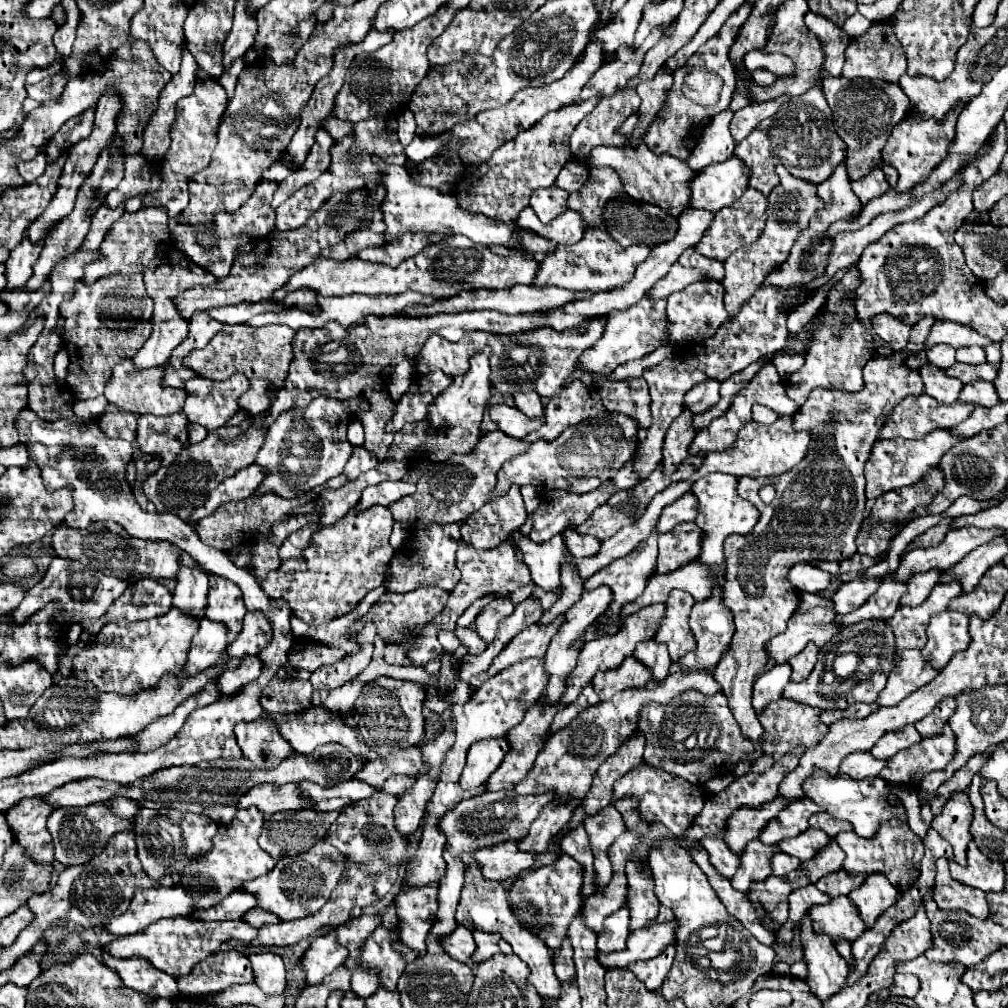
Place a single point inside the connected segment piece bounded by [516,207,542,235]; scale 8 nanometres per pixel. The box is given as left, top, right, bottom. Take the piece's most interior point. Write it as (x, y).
(527, 218)

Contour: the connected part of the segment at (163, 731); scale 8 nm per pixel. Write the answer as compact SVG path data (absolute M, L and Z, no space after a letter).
M216 683L214 685L206 685L206 689L202 689L202 693L198 693L198 697L188 697L186 701L182 701L182 705L178 705L178 709L172 715L164 715L154 719L146 729L142 729L136 735L128 735L128 739L132 739L136 743L134 751L154 751L162 745L166 745L170 741L170 737L174 737L178 733L178 729L182 727L184 719L196 709L196 707L204 707L208 703L218 701L218 691L216 691Z

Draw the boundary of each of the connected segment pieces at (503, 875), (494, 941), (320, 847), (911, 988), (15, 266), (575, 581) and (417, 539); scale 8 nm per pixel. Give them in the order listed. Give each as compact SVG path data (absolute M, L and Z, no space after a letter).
M504 841L492 847L482 847L474 851L474 859L484 875L484 879L506 881L514 879L522 871L534 865L532 853L522 853L516 841Z
M474 931L474 941L476 941L476 951L472 953L472 961L474 965L490 959L492 955L496 955L498 949L498 941L500 937L494 933L482 933L482 931Z
M320 841L306 853L280 857L276 861L276 867L270 873L242 883L242 891L254 895L260 909L274 913L282 921L292 921L292 919L302 919L320 911L328 903L334 887L338 885L342 871L344 871L342 853L338 853L336 849L330 849L330 845Z
M894 975L894 983L886 989L888 995L902 995L902 997L914 997L918 993L918 977L916 975Z
M28 230L24 235L24 241L18 243L16 249L12 249L6 265L6 277L8 277L8 289L14 289L18 285L26 285L26 281L32 277L32 265L36 263L40 251L44 247L44 239L30 241Z
M562 559L562 593L560 593L560 599L554 603L554 609L550 609L550 613L544 613L540 623L550 623L552 617L558 617L562 613L566 613L566 609L570 609L570 605L574 605L582 593L582 581L576 573L576 569L570 569L570 563L566 559Z
M430 523L418 527L408 541L408 545L392 559L392 579L388 581L388 591L406 593L418 587L440 587L444 591L454 589L460 581L460 571L456 567L456 549L460 541L462 523Z

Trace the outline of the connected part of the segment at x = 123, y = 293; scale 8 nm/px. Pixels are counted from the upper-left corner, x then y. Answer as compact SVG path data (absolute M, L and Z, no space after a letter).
M108 275L92 285L78 281L72 299L60 305L60 313L66 317L64 349L70 355L66 385L78 393L78 399L102 395L114 365L136 355L152 329L152 299L146 295L142 275Z

